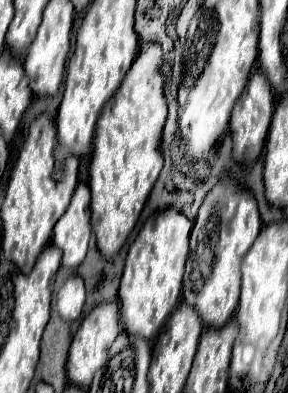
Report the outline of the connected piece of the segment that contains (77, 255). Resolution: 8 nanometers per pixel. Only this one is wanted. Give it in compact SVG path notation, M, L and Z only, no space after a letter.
M80 183L68 211L60 217L52 235L52 243L62 251L64 267L76 269L84 261L90 235L90 189Z

